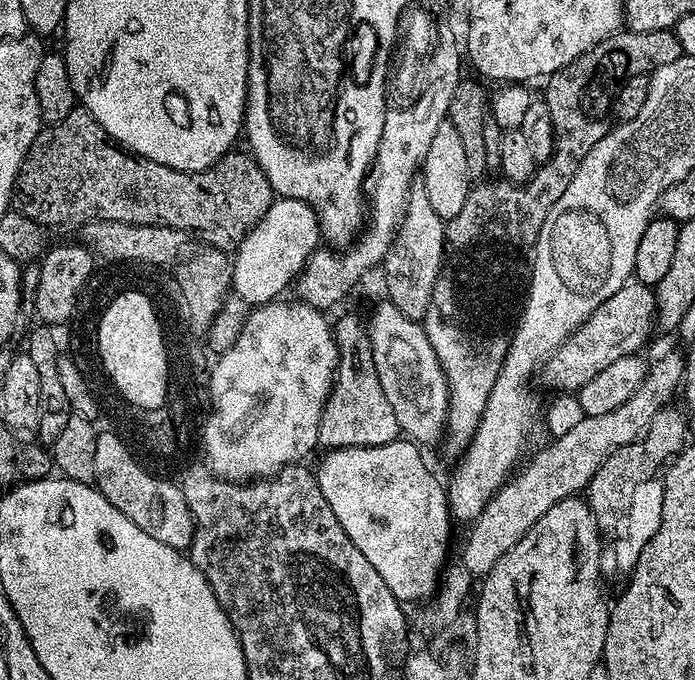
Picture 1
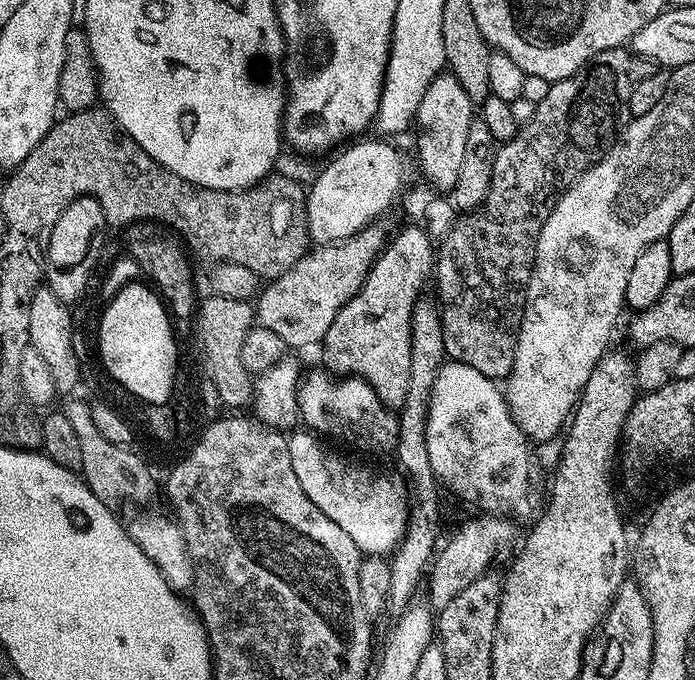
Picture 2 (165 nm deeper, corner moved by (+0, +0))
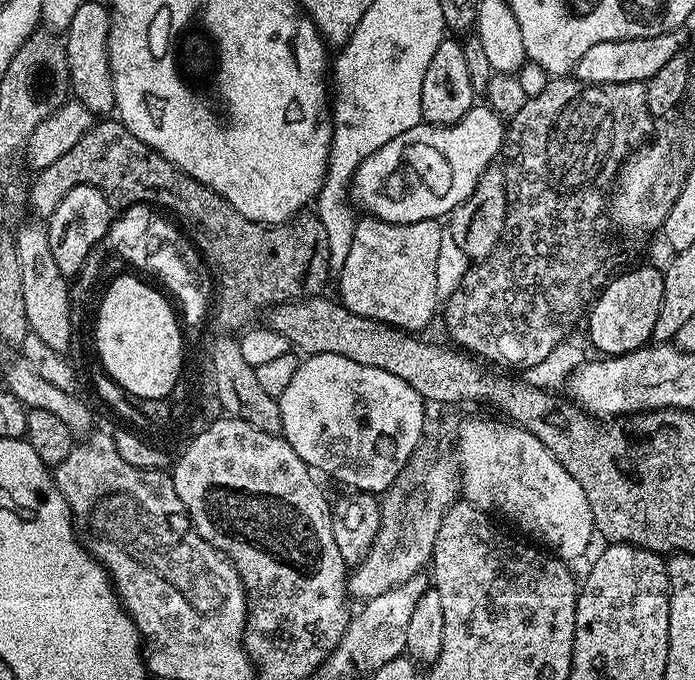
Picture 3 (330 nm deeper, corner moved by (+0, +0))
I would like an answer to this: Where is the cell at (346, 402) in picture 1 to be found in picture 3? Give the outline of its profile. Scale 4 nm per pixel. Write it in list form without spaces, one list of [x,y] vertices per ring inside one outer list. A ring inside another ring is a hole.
[[[369,215],[357,219],[350,254],[338,273],[339,303],[359,316],[420,334],[442,300],[438,295],[438,258],[444,231],[440,220],[395,224]]]

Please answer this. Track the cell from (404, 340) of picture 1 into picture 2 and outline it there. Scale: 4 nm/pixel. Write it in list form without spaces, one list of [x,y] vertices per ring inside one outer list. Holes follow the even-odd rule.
[[[446,362],[434,378],[432,397],[428,403],[426,418],[426,451],[430,453],[430,466],[434,470],[441,489],[453,492],[460,500],[480,508],[481,513],[501,518],[535,517],[542,508],[542,492],[536,485],[536,460],[532,457],[532,447],[524,437],[508,410],[501,385],[478,374],[474,366]]]

